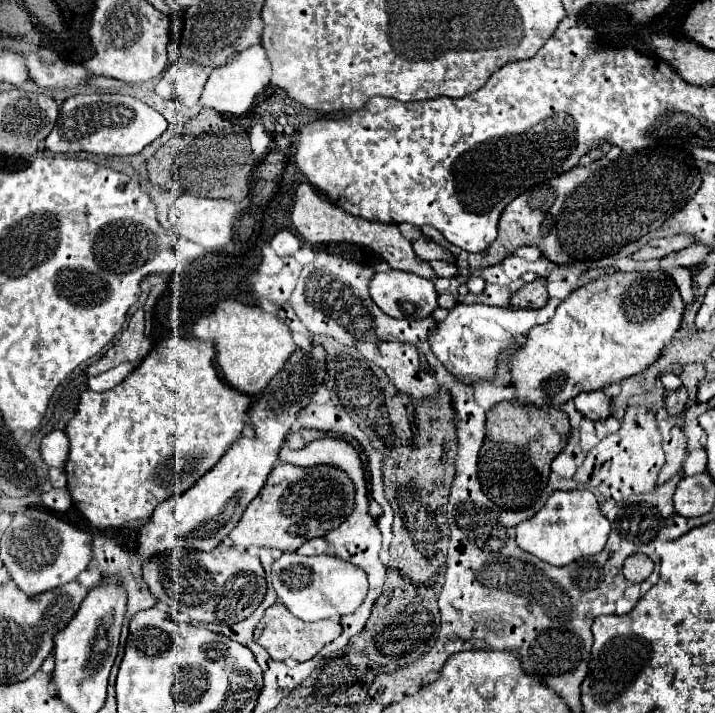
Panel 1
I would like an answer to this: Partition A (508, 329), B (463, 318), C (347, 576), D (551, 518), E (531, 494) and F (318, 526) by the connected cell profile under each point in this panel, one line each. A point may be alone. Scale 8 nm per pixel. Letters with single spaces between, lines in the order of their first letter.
A B
C
D
E
F

